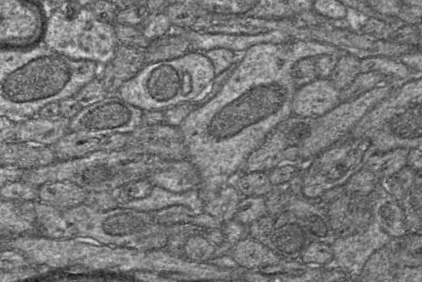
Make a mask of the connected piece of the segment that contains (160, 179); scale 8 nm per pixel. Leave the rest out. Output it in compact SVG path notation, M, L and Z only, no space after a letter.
M188 160L161 161L146 179L152 186L159 186L174 193L182 193L198 188L201 177L197 168Z

